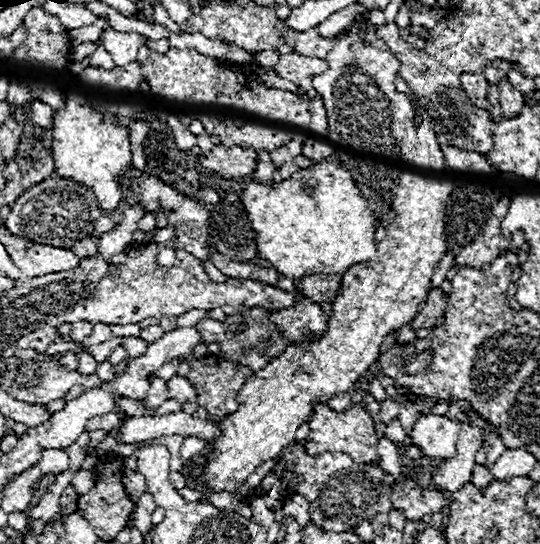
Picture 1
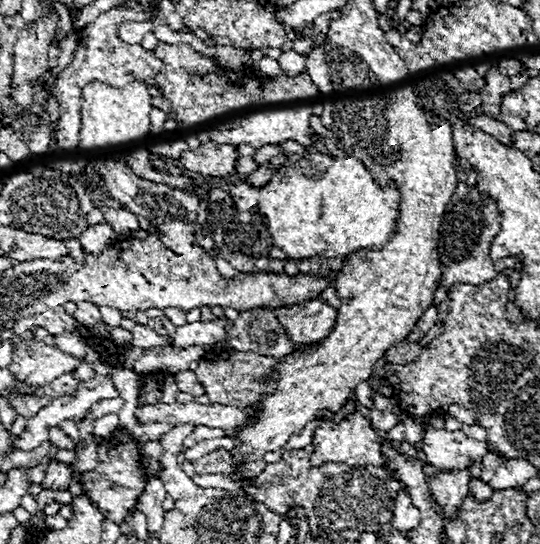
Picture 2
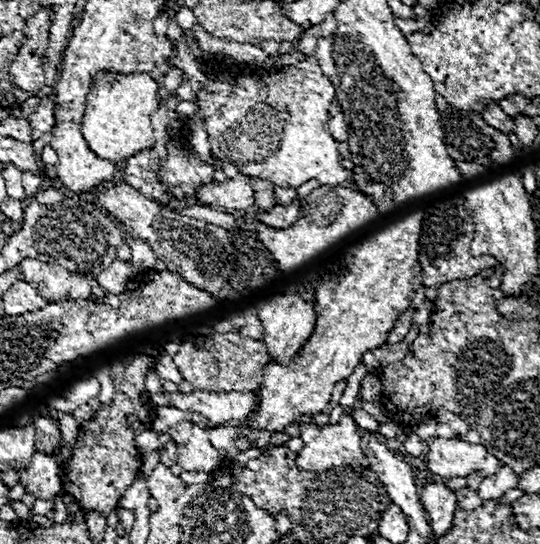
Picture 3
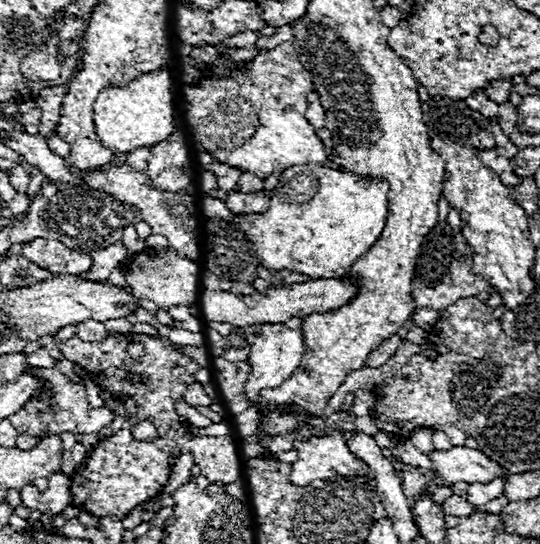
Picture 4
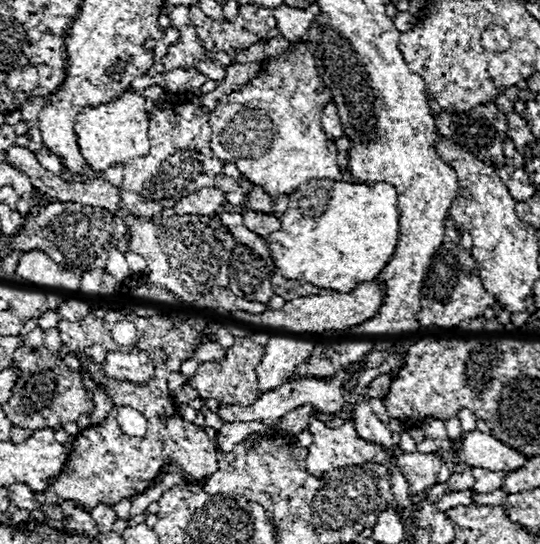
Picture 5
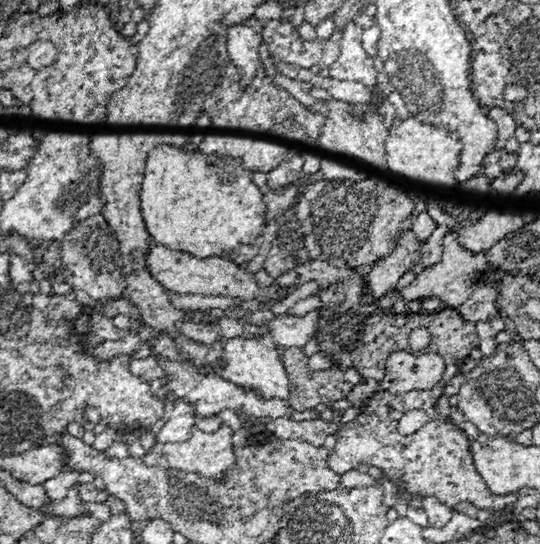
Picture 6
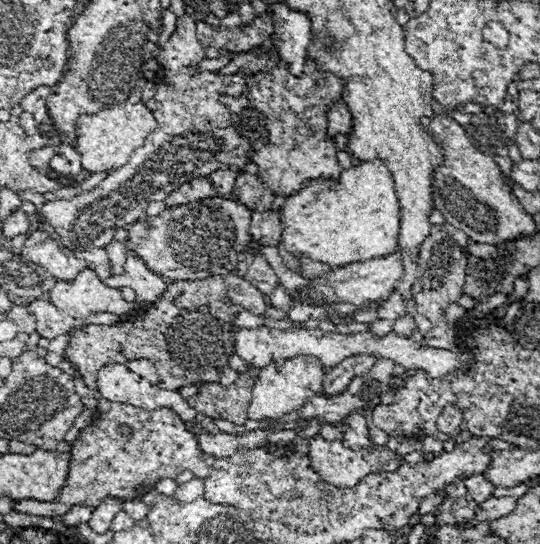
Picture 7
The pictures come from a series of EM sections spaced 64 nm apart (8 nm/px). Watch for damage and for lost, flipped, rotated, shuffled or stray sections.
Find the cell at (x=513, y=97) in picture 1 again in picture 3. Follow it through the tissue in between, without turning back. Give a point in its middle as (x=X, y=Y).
(x=525, y=128)

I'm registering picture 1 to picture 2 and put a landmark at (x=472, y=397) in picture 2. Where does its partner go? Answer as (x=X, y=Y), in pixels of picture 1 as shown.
(x=471, y=387)

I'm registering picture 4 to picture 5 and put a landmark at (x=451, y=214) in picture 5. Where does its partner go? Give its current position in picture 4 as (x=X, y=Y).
(x=441, y=201)

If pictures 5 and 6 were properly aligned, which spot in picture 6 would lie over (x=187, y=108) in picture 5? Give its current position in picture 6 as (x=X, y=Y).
(x=349, y=121)

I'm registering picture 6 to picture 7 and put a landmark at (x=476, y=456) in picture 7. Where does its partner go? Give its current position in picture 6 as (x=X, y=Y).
(x=63, y=451)

